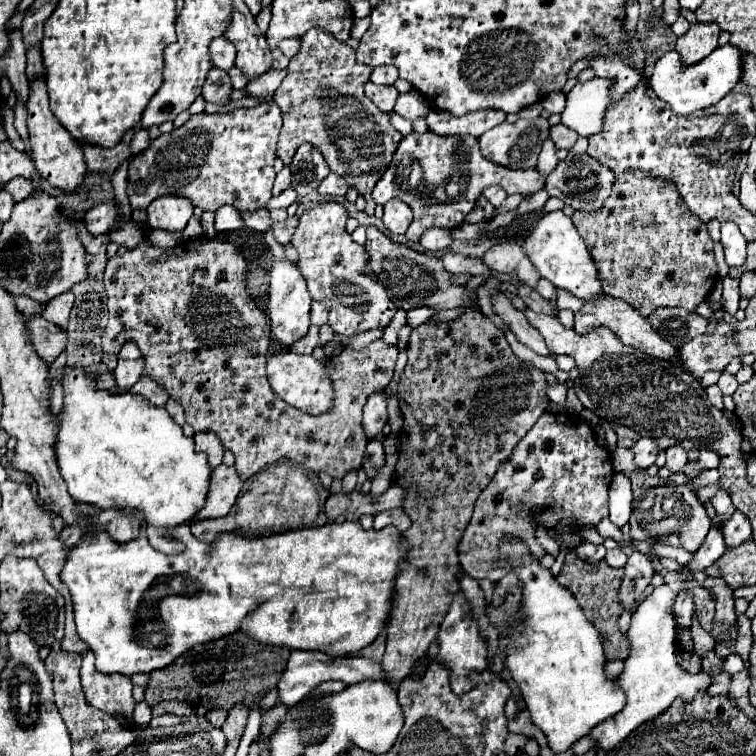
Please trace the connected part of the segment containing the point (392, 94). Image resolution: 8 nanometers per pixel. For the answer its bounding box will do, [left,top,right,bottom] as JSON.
[365,84,399,112]

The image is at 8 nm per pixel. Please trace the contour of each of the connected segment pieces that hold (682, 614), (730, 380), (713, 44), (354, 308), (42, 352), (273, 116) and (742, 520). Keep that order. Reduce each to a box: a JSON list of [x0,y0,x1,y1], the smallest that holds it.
[[673,590,695,632],[717,372,737,394],[675,22,721,64],[291,202,397,336],[27,314,67,364],[127,104,281,212],[723,510,751,546]]

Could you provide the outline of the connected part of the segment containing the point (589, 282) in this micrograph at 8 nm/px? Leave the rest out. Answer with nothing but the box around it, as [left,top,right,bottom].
[523,210,603,300]

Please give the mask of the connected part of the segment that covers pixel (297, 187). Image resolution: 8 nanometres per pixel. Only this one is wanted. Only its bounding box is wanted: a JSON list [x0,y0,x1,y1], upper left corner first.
[291,144,329,198]

